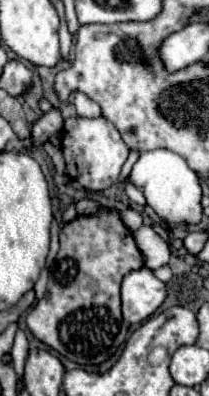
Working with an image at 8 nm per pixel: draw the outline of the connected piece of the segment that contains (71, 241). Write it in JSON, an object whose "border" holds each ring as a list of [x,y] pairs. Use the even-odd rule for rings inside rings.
{"border":[[[101,207],[93,215],[79,215],[65,227],[61,227],[61,249],[57,253],[57,261],[51,267],[51,277],[49,277],[49,287],[47,287],[47,297],[35,303],[35,307],[27,315],[27,327],[29,331],[67,357],[69,361],[85,367],[85,365],[99,365],[105,363],[127,339],[129,325],[123,323],[121,317],[121,299],[119,299],[119,287],[123,277],[129,271],[141,269],[143,267],[143,253],[139,251],[133,233],[125,227],[121,219],[119,209],[107,209]]]}

